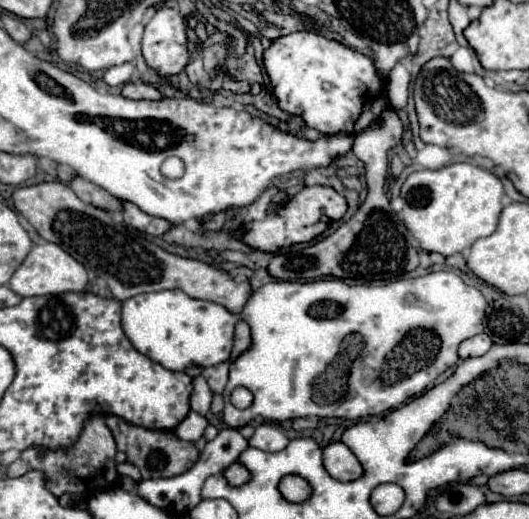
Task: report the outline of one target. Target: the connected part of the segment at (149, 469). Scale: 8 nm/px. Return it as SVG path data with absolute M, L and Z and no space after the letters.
M106 416L106 424L114 434L116 446L120 452L126 454L126 460L130 464L136 464L142 478L170 478L186 472L192 468L192 464L198 460L198 450L190 442L178 440L174 434L160 432L160 430L148 430L148 428L138 428L134 424L128 424L126 420L118 416Z

